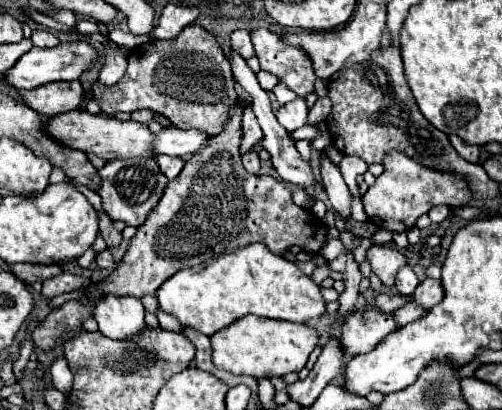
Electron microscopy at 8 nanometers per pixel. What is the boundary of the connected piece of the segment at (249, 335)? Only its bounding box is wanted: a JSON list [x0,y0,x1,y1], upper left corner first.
[210,314,318,378]

